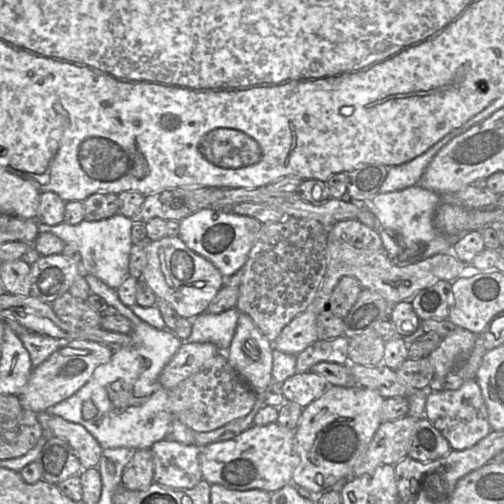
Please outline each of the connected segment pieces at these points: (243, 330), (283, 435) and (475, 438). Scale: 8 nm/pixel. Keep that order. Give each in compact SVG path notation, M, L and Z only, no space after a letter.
M239 312L226 357L256 395L264 394L273 379L272 353L273 344L261 333L249 315Z
M277 422L252 425L228 441L214 442L200 448L199 461L203 480L232 490L261 489L275 492L292 483L294 469L300 463L295 448L294 431Z
M466 380L456 390L428 390L426 394L424 416L442 433L442 435L448 440L451 448L454 450L468 449L491 432L487 407L484 402L480 386L476 380Z

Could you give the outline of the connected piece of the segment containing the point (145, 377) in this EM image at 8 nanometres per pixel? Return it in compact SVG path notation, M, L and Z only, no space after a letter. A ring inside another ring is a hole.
M85 274L91 293L102 297L109 306L117 309L133 324L132 347L113 352L106 364L98 366L89 381L69 398L50 407L46 412L62 417L68 422L82 425L100 444L102 449L131 448L144 449L168 434L173 415L170 412L168 391L159 383L162 369L179 350L183 341L168 329L156 329L141 320L130 307L121 302L117 290L107 286L92 274ZM91 400L97 408L97 415L91 420L82 417L84 402Z

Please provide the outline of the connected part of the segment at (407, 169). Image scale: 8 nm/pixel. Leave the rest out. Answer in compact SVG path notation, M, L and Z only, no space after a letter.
M461 125L447 133L421 155L405 163L389 167L387 176L380 187L380 193L398 191L420 184L427 166L438 151L453 138L467 130L466 125Z

